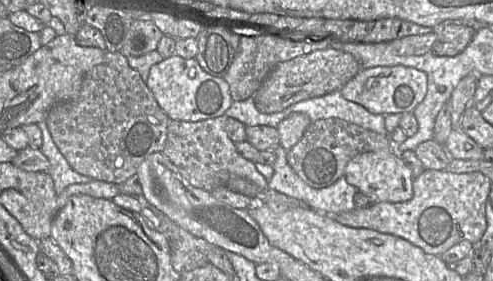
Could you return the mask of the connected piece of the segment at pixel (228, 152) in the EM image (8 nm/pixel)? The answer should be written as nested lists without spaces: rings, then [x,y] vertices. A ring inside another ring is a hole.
[[[224,114],[197,122],[170,120],[163,154],[192,186],[208,192],[225,186],[230,178],[236,177],[245,178],[260,189],[268,188],[268,181],[257,171],[255,162],[242,157],[237,152],[235,143],[228,137],[227,119],[228,117]]]

